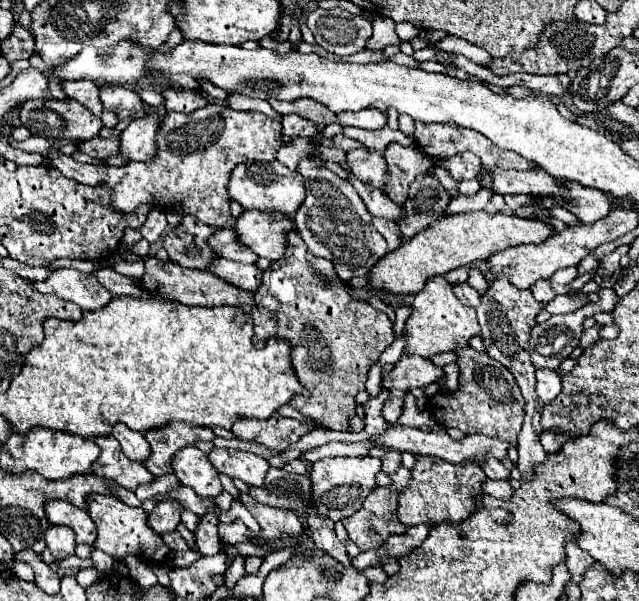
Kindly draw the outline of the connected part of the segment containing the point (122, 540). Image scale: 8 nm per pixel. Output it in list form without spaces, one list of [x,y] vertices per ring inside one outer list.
[[[90,494],[86,498],[86,512],[90,514],[92,522],[96,524],[98,536],[94,540],[94,548],[102,550],[118,560],[126,558],[128,554],[134,554],[138,558],[142,558],[144,562],[152,562],[152,560],[164,560],[170,552],[170,548],[162,542],[160,534],[154,534],[148,526],[146,526],[146,512],[142,508],[130,508],[124,502],[120,502],[118,498],[112,496],[104,496],[104,494]]]

